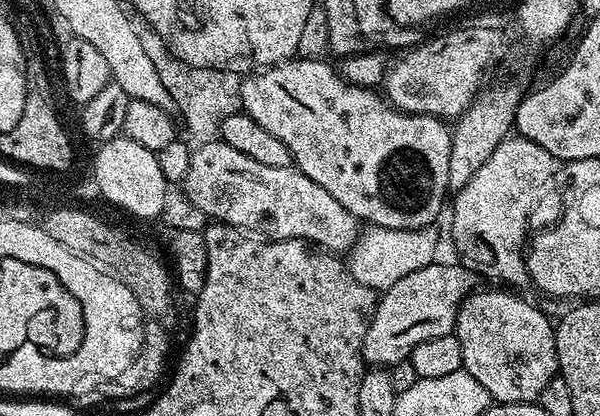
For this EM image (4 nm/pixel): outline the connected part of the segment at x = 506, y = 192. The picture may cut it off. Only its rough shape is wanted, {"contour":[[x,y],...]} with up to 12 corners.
{"contour":[[507,137],[453,196],[463,260],[532,284],[528,221],[558,161]]}

